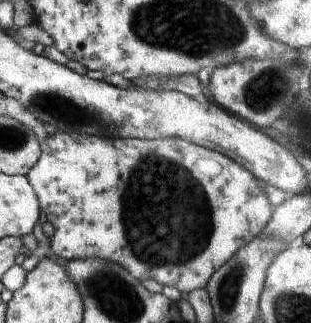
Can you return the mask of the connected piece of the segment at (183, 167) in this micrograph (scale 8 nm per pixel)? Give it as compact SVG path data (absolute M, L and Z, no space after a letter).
M57 131L47 136L40 145L40 157L35 166L26 174L37 195L40 209L47 214L47 220L55 228L50 238L51 252L59 260L76 261L91 257L111 261L121 265L137 280L154 278L165 286L173 286L179 292L191 292L195 288L206 288L215 270L223 266L240 246L247 244L255 235L263 230L272 213L270 202L258 184L258 180L238 162L220 152L202 147L201 145L169 137L164 139L103 139L73 133Z

